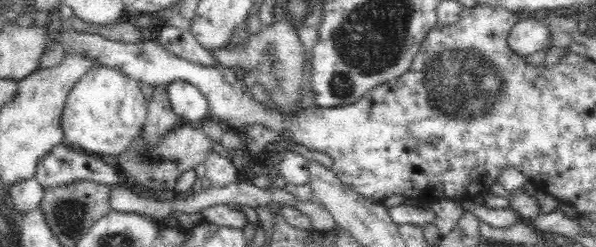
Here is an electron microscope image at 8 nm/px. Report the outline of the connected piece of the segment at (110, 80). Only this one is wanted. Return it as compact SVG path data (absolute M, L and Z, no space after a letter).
M102 65L88 72L68 94L61 116L65 134L63 144L114 160L120 154L126 154L126 150L130 150L132 142L136 142L140 138L146 117L147 104L146 98L141 92L141 84L116 68Z

